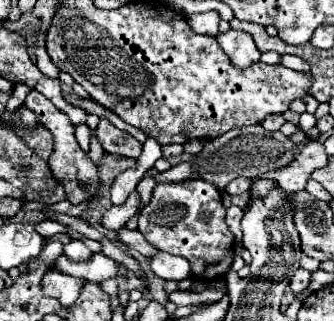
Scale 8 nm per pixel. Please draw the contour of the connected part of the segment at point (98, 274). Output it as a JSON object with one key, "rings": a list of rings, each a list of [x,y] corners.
{"rings":[[[93,253],[87,261],[71,261],[67,255],[59,255],[55,261],[59,271],[69,273],[73,277],[83,277],[93,283],[103,283],[107,279],[117,279],[117,275],[125,273],[125,267],[103,253]]]}

